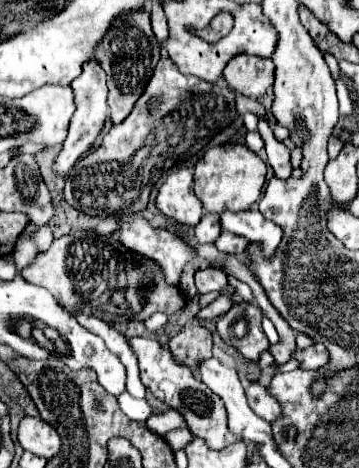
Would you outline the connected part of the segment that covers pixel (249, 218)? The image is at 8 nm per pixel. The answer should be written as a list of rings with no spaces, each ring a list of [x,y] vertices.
[[[257,209],[239,211],[239,213],[225,211],[225,213],[221,213],[221,227],[223,227],[223,231],[241,235],[249,241],[259,241],[267,255],[273,255],[273,251],[283,235],[281,227],[267,221],[263,215],[259,215]]]

